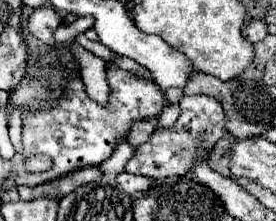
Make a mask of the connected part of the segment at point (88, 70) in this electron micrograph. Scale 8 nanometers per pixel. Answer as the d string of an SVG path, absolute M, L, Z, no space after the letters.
M75 41L69 43L71 51L75 53L75 59L81 65L81 79L85 83L87 95L99 103L101 107L109 105L109 83L107 83L107 73L105 73L105 61L95 57L91 51L83 49Z

